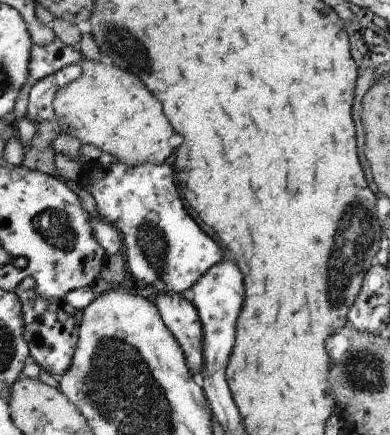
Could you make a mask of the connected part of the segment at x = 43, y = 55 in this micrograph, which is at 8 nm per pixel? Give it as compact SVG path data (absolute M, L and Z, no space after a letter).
M55 37L46 47L32 45L30 75L37 81L58 72L66 65L80 64L83 59L79 47L63 45L62 41Z

